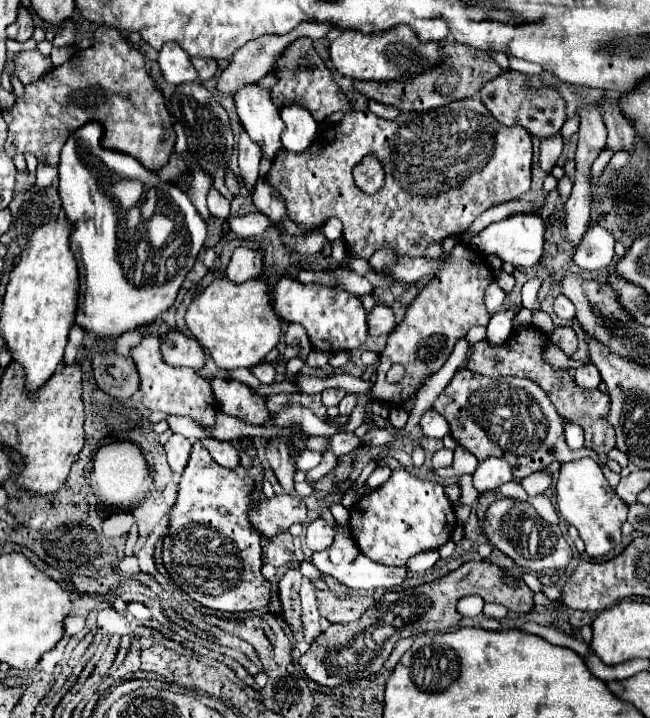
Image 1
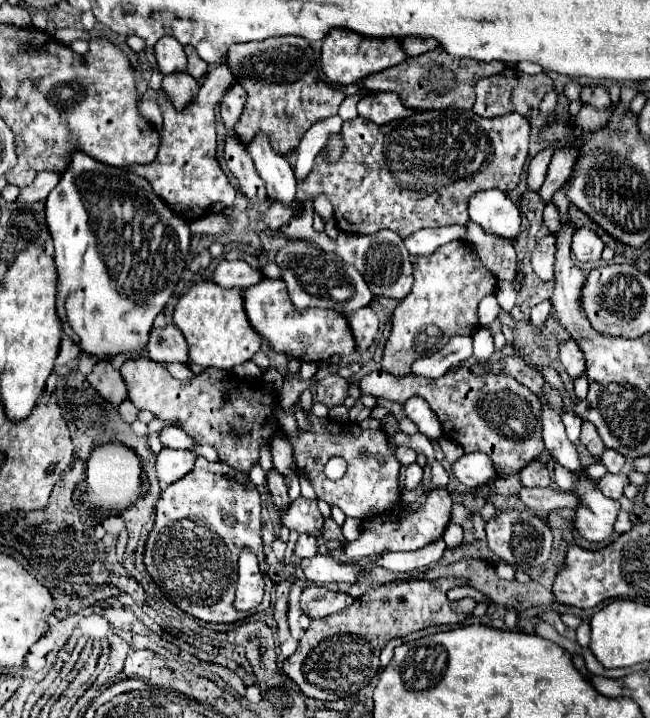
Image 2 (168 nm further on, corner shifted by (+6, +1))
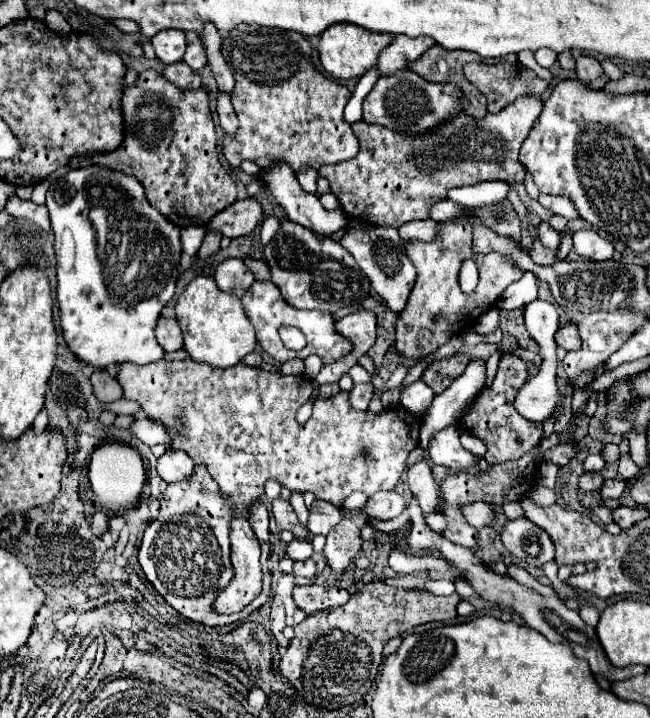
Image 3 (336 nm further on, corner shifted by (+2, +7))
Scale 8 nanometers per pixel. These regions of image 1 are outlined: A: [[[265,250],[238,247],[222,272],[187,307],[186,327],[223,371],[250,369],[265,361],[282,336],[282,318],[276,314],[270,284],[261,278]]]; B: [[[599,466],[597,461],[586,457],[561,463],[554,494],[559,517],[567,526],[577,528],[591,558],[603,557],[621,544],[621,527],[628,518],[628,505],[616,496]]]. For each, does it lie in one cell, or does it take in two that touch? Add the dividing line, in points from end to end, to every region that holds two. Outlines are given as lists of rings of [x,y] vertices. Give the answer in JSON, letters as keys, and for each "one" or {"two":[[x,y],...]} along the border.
{"A":{"two":[[222,275],[236,283],[260,277]]},"B":"one"}

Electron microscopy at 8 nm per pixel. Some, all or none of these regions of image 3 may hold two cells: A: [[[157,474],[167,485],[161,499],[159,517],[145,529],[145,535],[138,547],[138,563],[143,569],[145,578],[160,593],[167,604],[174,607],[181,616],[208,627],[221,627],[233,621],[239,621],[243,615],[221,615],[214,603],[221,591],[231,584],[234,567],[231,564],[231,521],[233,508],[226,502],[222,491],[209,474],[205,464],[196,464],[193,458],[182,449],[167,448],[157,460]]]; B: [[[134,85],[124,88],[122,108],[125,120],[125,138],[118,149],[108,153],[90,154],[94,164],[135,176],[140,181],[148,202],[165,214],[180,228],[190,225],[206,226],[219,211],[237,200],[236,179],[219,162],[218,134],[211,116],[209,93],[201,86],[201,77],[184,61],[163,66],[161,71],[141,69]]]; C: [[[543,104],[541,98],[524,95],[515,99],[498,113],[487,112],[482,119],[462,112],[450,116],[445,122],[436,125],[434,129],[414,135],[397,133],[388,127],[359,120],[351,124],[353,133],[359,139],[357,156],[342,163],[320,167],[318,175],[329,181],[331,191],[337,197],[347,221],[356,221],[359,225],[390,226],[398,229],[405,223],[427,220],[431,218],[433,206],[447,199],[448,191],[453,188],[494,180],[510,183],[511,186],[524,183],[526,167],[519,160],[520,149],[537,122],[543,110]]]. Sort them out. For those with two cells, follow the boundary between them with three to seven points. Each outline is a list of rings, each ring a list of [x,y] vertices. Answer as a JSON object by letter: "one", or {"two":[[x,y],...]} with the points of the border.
{"A":{"two":[[196,464],[193,467],[192,473],[187,478],[169,483]]},"B":{"two":[[160,73],[183,89],[202,86]]},"C":"one"}

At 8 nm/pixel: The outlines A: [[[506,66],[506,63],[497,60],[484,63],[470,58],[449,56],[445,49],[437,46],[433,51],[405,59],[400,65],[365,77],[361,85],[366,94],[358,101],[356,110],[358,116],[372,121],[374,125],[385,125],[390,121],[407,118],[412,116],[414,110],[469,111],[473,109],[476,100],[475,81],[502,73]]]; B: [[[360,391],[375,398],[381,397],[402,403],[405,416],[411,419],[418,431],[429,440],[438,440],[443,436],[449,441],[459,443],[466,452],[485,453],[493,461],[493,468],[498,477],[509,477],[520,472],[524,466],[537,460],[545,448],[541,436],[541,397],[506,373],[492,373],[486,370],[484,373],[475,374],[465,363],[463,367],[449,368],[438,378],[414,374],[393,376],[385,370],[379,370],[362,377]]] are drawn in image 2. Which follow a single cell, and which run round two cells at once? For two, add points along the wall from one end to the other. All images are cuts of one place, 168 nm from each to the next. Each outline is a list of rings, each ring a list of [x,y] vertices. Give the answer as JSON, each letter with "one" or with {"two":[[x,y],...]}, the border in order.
{"A":{"two":[[366,92],[392,91],[406,106],[413,110]]},"B":{"two":[[404,404],[411,396],[420,396],[437,417],[443,435]]}}

